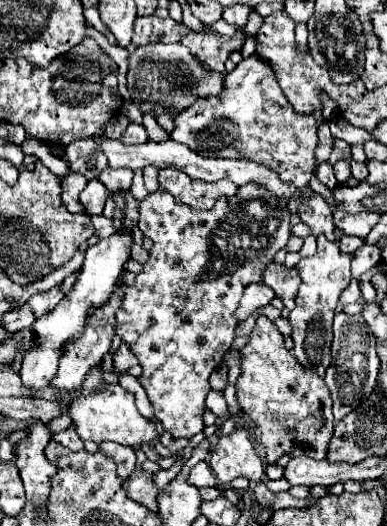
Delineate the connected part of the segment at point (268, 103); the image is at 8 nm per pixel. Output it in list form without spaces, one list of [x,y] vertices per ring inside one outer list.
[[[259,53],[243,59],[225,75],[225,89],[219,95],[207,95],[181,111],[175,117],[171,139],[185,143],[203,157],[249,159],[267,165],[279,173],[283,181],[295,183],[297,187],[309,185],[315,167],[315,117],[293,111],[289,101],[285,101],[275,73]]]

